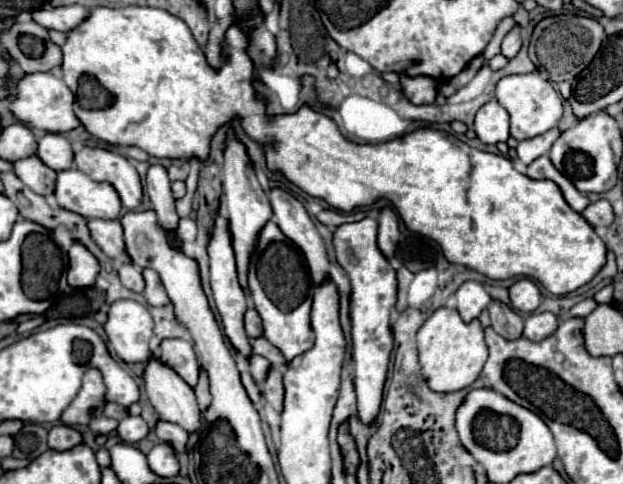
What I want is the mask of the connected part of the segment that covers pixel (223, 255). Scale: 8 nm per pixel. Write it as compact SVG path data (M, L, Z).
M222 215L216 217L214 223L214 231L212 231L212 239L208 245L208 257L210 257L210 285L212 285L212 293L214 293L214 301L216 301L216 309L222 317L222 327L226 337L230 339L230 345L242 355L242 357L250 357L250 339L244 331L244 313L248 309L248 299L238 283L238 275L236 275L236 261L234 261L234 249L232 249L232 241L230 241L230 233L226 231L226 219Z

